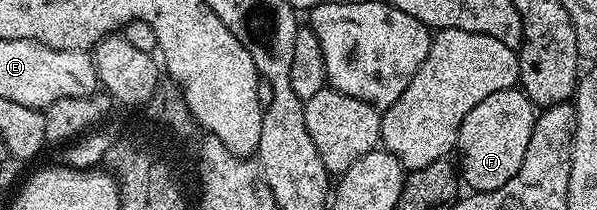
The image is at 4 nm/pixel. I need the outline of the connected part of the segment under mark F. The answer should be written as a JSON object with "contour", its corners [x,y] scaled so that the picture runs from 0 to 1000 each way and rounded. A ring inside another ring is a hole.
{"contour":[[[868,419],[821,448],[781,543],[769,610],[765,710],[774,733],[769,762],[771,838],[782,900],[791,914],[831,905],[868,819],[879,752],[888,638],[893,633],[896,557],[896,500]]]}

